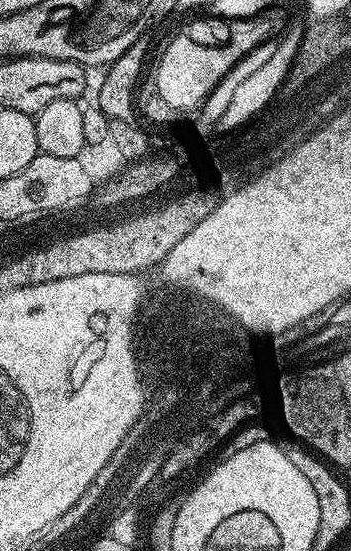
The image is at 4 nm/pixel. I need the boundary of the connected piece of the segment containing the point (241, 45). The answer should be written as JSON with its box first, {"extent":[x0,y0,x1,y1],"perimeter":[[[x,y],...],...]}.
{"extent":[153,16,271,107],"perimeter":[[[254,16],[254,22],[250,22],[250,17],[248,17],[248,24],[252,24],[252,26],[242,28],[234,36],[230,48],[224,48],[224,46],[228,46],[228,38],[224,40],[224,44],[210,46],[210,44],[202,44],[198,40],[193,40],[190,30],[184,30],[179,36],[172,37],[170,45],[163,50],[162,57],[158,60],[158,73],[154,76],[155,86],[153,86],[156,93],[165,101],[177,104],[178,107],[191,106],[195,102],[205,103],[210,92],[241,62],[242,57],[248,55],[262,43],[271,42],[266,37],[266,32],[268,32],[266,20],[258,20]]]}

